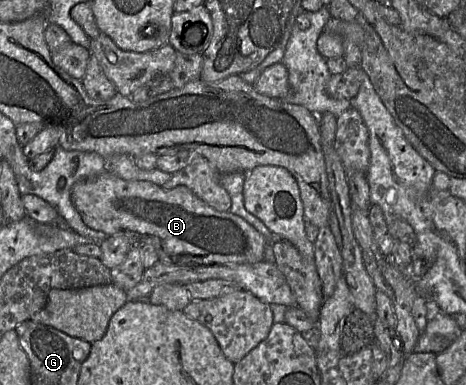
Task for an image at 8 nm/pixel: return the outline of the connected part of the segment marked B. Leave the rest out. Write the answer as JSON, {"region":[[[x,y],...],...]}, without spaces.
{"region":[[[107,170],[106,172],[95,176],[93,178],[87,178],[75,182],[71,188],[71,201],[80,214],[83,222],[91,229],[96,231],[101,231],[107,236],[112,236],[120,233],[133,233],[134,237],[137,237],[137,244],[135,246],[140,247],[141,244],[151,243],[157,254],[158,261],[164,264],[173,265],[173,266],[200,266],[200,265],[211,265],[219,263],[237,263],[237,264],[252,264],[264,261],[264,252],[265,246],[268,243],[272,243],[276,240],[279,240],[275,235],[272,235],[271,238],[266,239],[259,231],[257,231],[252,225],[247,221],[241,218],[238,215],[235,215],[228,211],[218,211],[208,205],[206,202],[201,200],[196,196],[188,187],[184,185],[178,185],[173,189],[166,190],[161,186],[158,186],[149,181],[140,181],[140,180],[124,180],[111,171]]]}

